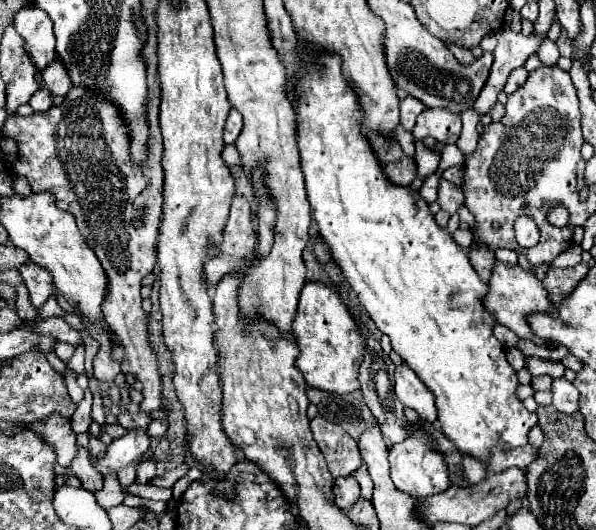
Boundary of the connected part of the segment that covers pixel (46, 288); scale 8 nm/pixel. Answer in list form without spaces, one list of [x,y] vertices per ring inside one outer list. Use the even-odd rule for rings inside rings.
[[[28,261],[18,269],[18,273],[22,275],[22,279],[30,291],[30,299],[36,309],[40,309],[46,303],[46,299],[56,293],[52,273],[48,273],[44,267]]]

